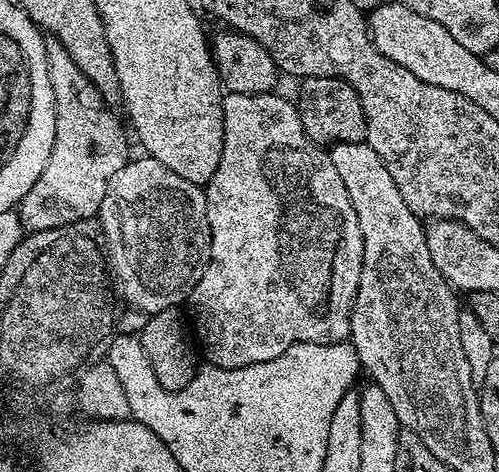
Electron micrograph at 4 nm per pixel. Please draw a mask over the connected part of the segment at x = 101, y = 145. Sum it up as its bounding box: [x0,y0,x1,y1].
[20,39,131,226]

